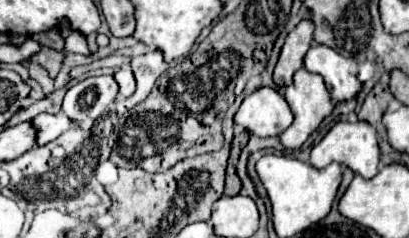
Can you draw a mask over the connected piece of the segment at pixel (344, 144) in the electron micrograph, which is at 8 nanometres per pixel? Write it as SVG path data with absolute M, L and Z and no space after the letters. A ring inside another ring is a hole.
M365 121L333 125L331 131L313 147L311 165L317 167L317 169L323 169L333 161L341 163L341 165L347 165L353 173L357 173L357 175L361 175L365 179L375 177L377 171L379 171L379 145L377 145L375 129Z

